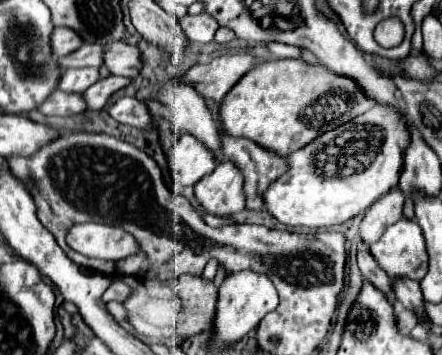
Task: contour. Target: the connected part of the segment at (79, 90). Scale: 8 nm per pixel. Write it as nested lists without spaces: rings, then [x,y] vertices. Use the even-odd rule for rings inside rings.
[[[81,68],[81,70],[67,70],[59,84],[57,90],[71,92],[71,94],[83,94],[91,84],[99,80],[99,68]]]

